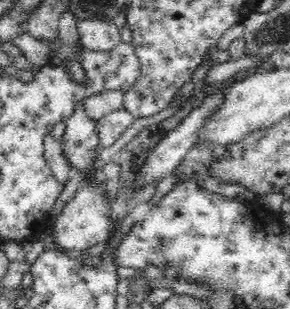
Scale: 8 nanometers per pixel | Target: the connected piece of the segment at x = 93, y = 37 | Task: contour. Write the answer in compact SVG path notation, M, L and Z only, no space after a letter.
M98 17L78 22L78 35L78 43L84 50L111 50L121 41L120 30L113 20Z

